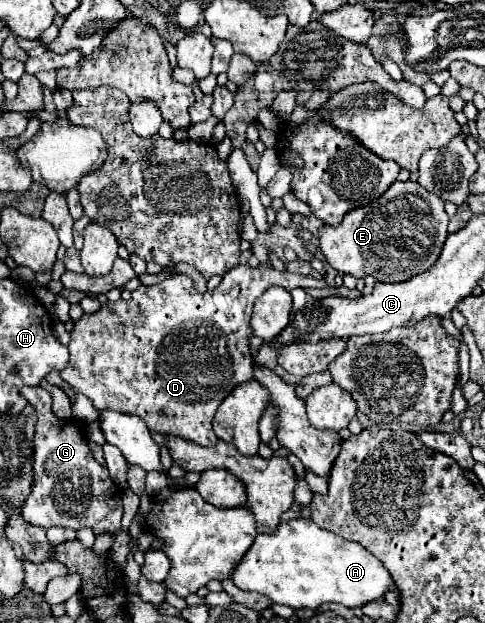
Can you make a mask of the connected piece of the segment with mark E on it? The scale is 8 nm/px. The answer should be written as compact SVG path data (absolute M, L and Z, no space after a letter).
M396 181L372 203L350 211L340 225L322 225L318 229L320 249L328 263L354 277L374 275L378 281L406 281L432 267L446 241L448 215L438 195L418 187L418 183Z

